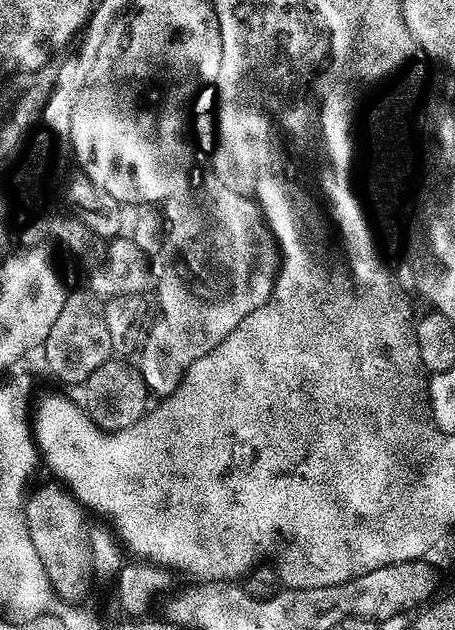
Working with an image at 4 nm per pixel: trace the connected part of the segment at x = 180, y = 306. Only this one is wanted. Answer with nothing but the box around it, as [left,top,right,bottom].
[134,186,282,398]

